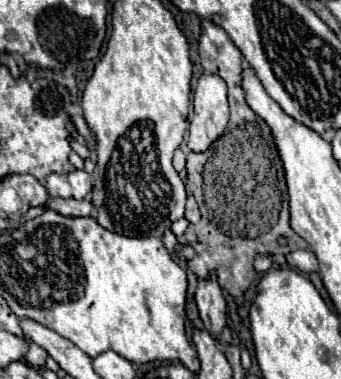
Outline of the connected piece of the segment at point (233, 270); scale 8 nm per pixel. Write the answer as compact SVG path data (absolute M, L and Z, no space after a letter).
M203 19L201 21L201 37L199 37L199 57L201 57L201 65L203 65L203 69L207 71L207 73L219 73L223 79L225 79L225 83L227 83L227 91L229 91L229 109L231 109L231 117L229 117L229 129L215 141L215 145L211 145L207 151L203 151L203 153L189 153L187 155L187 191L197 199L197 205L199 205L199 209L201 209L201 219L199 219L199 223L193 223L193 225L189 225L189 229L185 231L185 235L183 235L183 239L181 241L187 241L187 243L191 243L193 245L193 249L195 249L195 257L187 263L193 271L195 271L195 275L197 277L209 277L209 273L211 271L215 271L217 273L217 279L219 279L219 285L225 289L225 291L229 291L233 297L235 297L235 301L237 303L241 303L243 301L243 293L247 291L247 287L255 281L255 269L253 269L253 257L257 255L257 253L269 253L269 255L273 255L273 253L287 253L287 251L283 251L283 249L287 249L287 247L281 247L279 243L277 243L277 235L287 235L289 237L289 241L297 241L297 247L299 249L305 249L307 247L307 241L305 239L301 239L291 227L289 227L289 201L287 201L287 185L285 185L285 177L283 177L283 165L281 165L281 161L279 161L279 153L277 153L277 149L275 149L275 143L271 141L271 131L269 131L269 127L267 127L267 123L261 119L261 117L257 117L255 113L251 113L251 109L249 109L249 105L245 103L245 97L243 97L243 87L241 87L241 81L239 81L239 73L243 71L243 57L241 57L241 51L233 45L233 41L229 39L229 35L219 27L219 25L215 25L215 23L211 23L211 21L207 21L207 19Z

